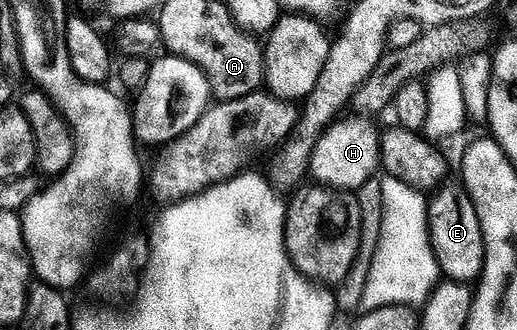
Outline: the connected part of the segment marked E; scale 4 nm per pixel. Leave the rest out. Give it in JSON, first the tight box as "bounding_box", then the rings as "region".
{"bounding_box":[428,182,486,282],"region":[[[458,182],[448,183],[443,183],[428,200],[431,246],[434,247],[441,275],[447,281],[474,282],[481,277],[482,268],[486,264],[486,247],[480,218],[465,187]]]}

